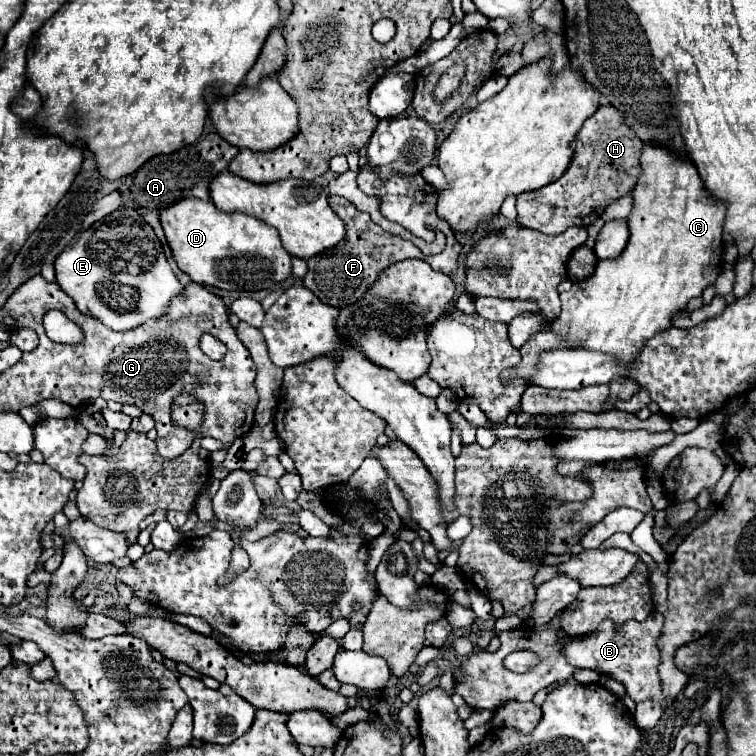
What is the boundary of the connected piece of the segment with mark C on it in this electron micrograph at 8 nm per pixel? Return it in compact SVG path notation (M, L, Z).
M643 146L639 156L641 174L637 178L637 186L633 190L633 210L627 218L629 224L629 242L625 250L613 260L599 260L593 276L575 282L569 292L561 292L561 316L553 322L549 332L539 332L521 348L521 362L513 368L505 368L501 376L505 376L505 384L513 378L523 378L527 386L533 384L533 374L537 370L539 358L549 350L597 350L603 354L615 356L617 366L627 366L641 354L647 340L657 332L671 328L673 316L689 304L691 298L703 294L707 286L715 282L723 264L723 248L721 248L721 228L725 218L725 206L713 202L705 192L701 178L693 164L683 156L671 156L663 148Z

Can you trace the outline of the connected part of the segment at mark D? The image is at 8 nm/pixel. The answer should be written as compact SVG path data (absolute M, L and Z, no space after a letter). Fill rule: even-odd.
M181 200L181 204L173 204L173 208L161 210L161 224L177 266L197 284L215 286L223 290L255 292L263 290L263 286L273 288L291 276L291 256L281 246L279 232L273 226L267 226L265 222L257 222L253 216L245 216L239 212L221 214L217 208L213 208L213 202L205 200Z

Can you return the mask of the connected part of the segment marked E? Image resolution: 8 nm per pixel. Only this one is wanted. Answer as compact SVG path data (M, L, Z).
M119 208L85 230L71 248L57 256L55 274L61 290L75 300L83 314L115 332L167 316L169 302L185 288L171 270L153 228L133 208Z

